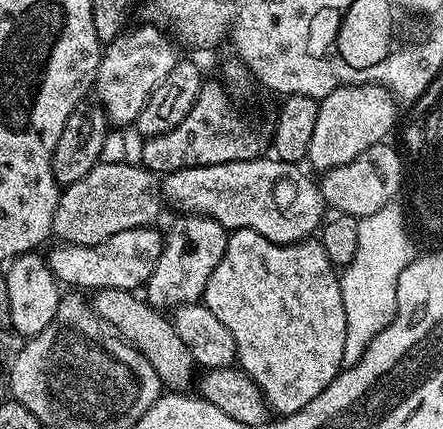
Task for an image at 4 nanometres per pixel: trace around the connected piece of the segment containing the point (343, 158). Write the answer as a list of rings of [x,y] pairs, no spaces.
[[[360,86],[336,87],[328,97],[317,104],[315,133],[311,133],[311,145],[307,156],[307,163],[310,163],[317,173],[330,171],[339,165],[347,165],[355,157],[368,151],[371,145],[390,138],[389,130],[397,119],[398,104],[394,96],[384,87]]]

